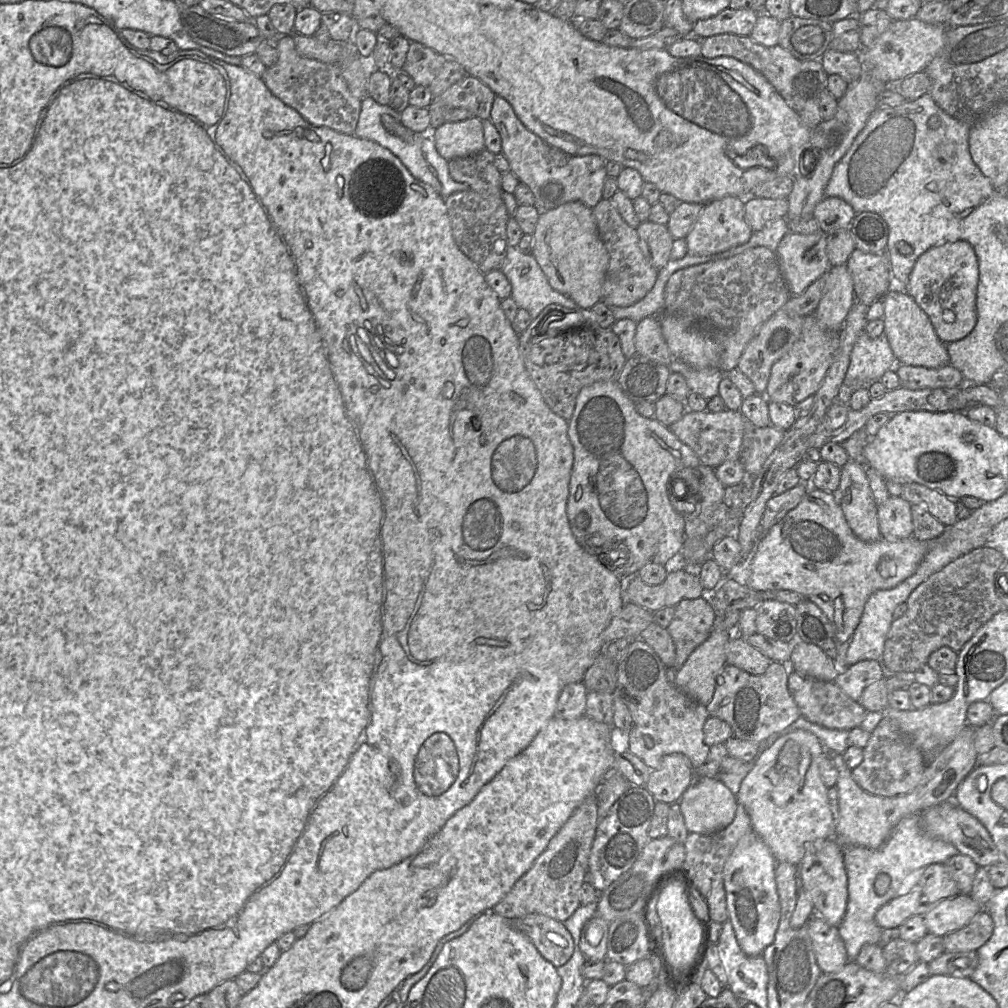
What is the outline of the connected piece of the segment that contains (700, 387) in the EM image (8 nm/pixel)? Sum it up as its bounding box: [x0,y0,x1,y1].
[669,360,726,401]

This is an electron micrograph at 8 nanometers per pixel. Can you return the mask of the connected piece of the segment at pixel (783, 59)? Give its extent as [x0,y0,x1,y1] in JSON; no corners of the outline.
[699,34,828,130]

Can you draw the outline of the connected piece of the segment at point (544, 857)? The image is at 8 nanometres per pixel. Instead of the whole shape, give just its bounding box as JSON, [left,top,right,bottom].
[493,793,598,922]

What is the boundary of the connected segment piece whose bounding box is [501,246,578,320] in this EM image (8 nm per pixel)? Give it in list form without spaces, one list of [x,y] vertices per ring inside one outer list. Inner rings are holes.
[[[508,247],[501,271],[512,286],[511,298],[519,308],[527,310],[531,319],[550,304],[576,309],[577,304],[554,290],[532,254],[524,254],[518,247]]]

